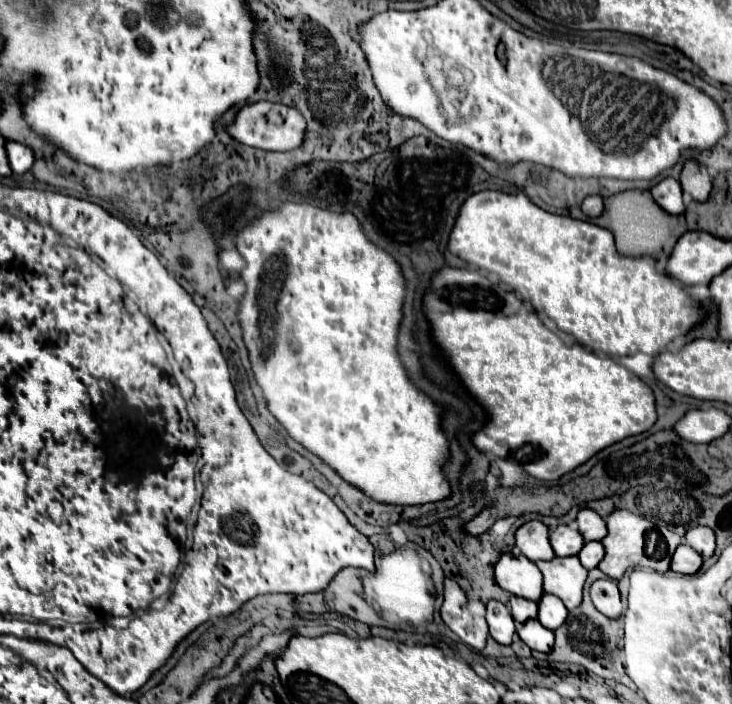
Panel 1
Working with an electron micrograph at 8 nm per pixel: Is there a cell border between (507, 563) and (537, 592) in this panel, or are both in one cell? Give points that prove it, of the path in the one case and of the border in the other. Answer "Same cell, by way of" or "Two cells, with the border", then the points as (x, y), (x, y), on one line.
Same cell, by way of (519, 580)

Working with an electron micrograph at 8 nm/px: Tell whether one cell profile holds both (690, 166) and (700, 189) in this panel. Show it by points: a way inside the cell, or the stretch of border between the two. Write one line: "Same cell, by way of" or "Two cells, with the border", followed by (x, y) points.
Same cell, by way of (690, 178)

